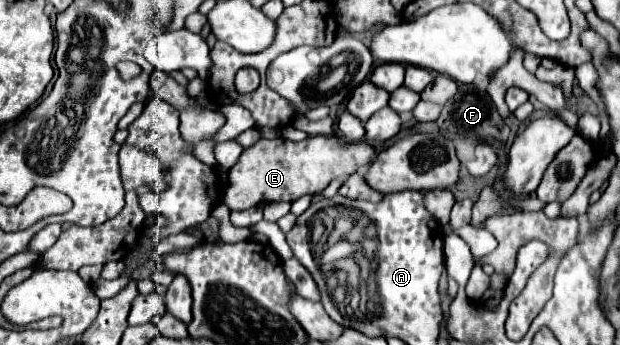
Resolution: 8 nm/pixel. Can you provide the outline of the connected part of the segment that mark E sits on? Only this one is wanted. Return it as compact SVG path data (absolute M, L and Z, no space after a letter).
M307 137L301 143L277 139L259 139L253 147L245 149L239 161L229 169L229 187L221 201L231 211L243 211L263 201L297 201L303 195L321 193L331 179L347 179L359 167L369 165L375 151L367 143L339 145L335 137Z

